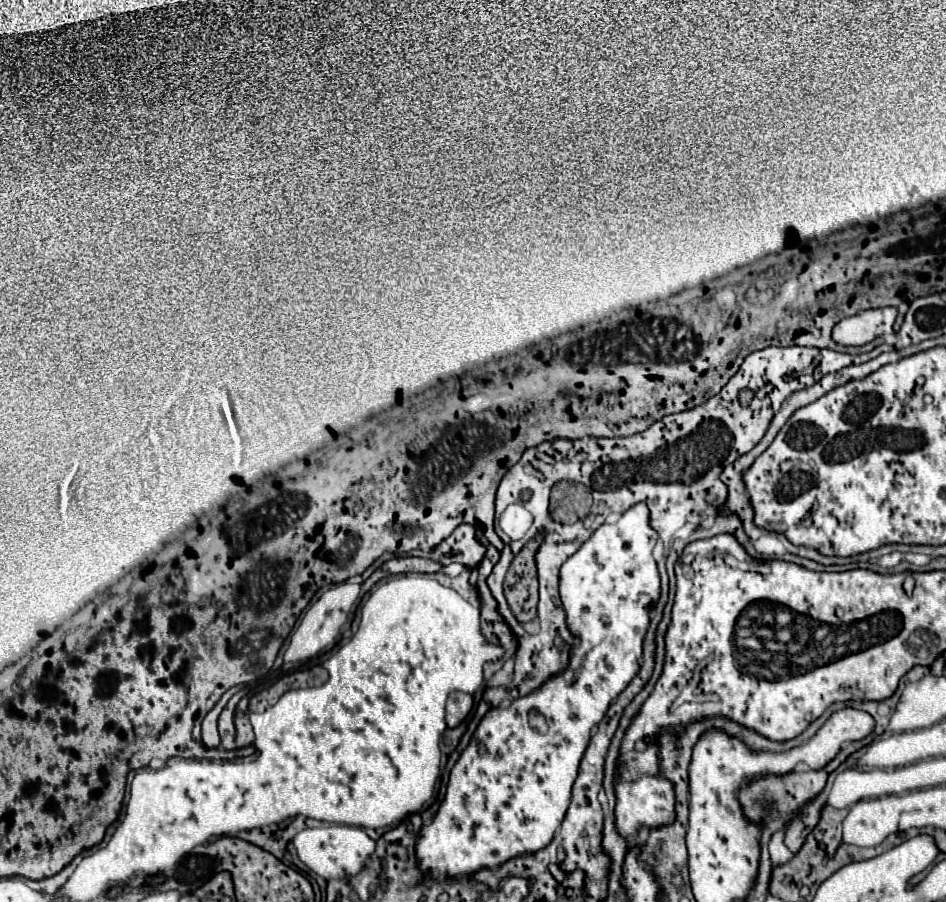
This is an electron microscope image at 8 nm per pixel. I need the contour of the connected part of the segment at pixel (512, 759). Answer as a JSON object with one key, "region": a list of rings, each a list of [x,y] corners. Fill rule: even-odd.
{"region":[[[637,503],[627,509],[617,523],[603,523],[579,547],[579,551],[561,565],[561,603],[567,615],[567,627],[579,643],[571,647],[569,665],[563,673],[549,677],[539,689],[515,699],[509,707],[489,709],[481,719],[471,743],[451,769],[447,793],[439,811],[417,835],[415,859],[425,881],[437,877],[469,877],[483,867],[497,869],[505,861],[537,853],[553,841],[555,831],[565,819],[571,789],[577,779],[579,763],[591,741],[593,727],[601,723],[611,701],[639,671],[643,651],[641,643],[649,627],[649,609],[657,603],[661,593],[657,565],[651,555],[655,541],[657,533],[649,525],[649,509],[645,503]],[[531,709],[537,709],[545,717],[549,725],[547,733],[537,733],[529,725]]]}

